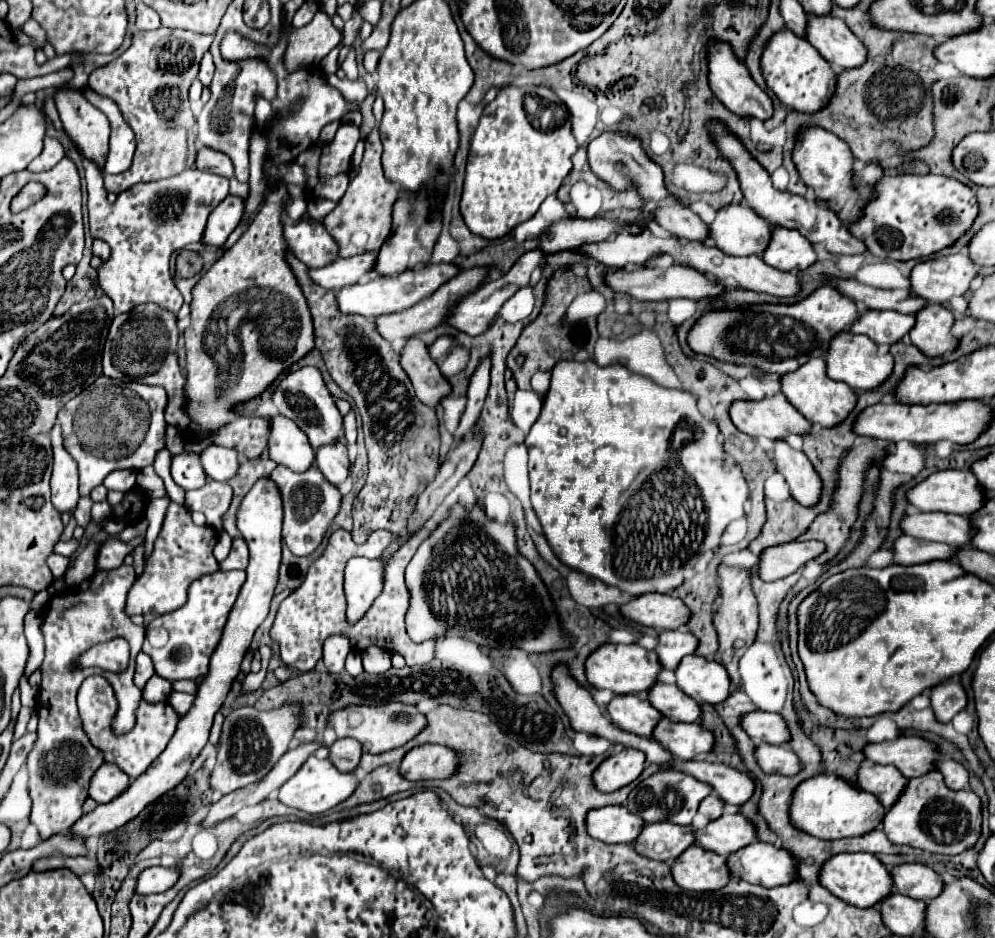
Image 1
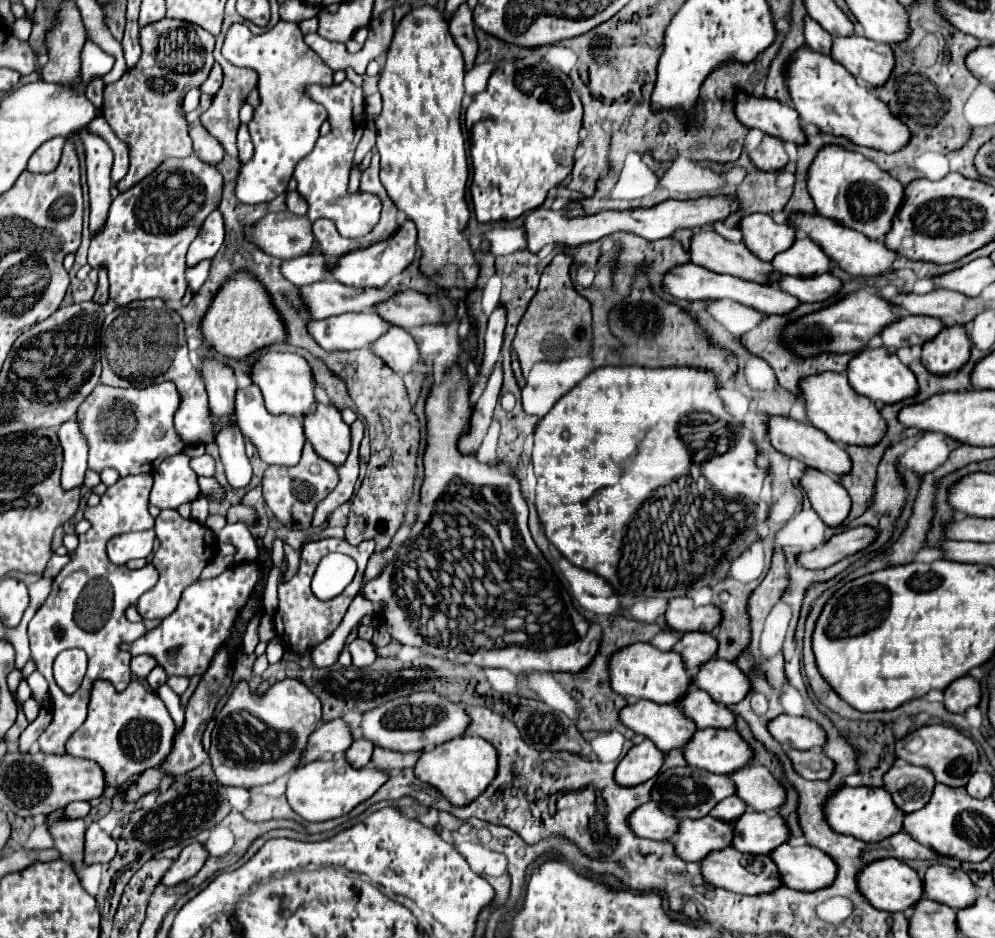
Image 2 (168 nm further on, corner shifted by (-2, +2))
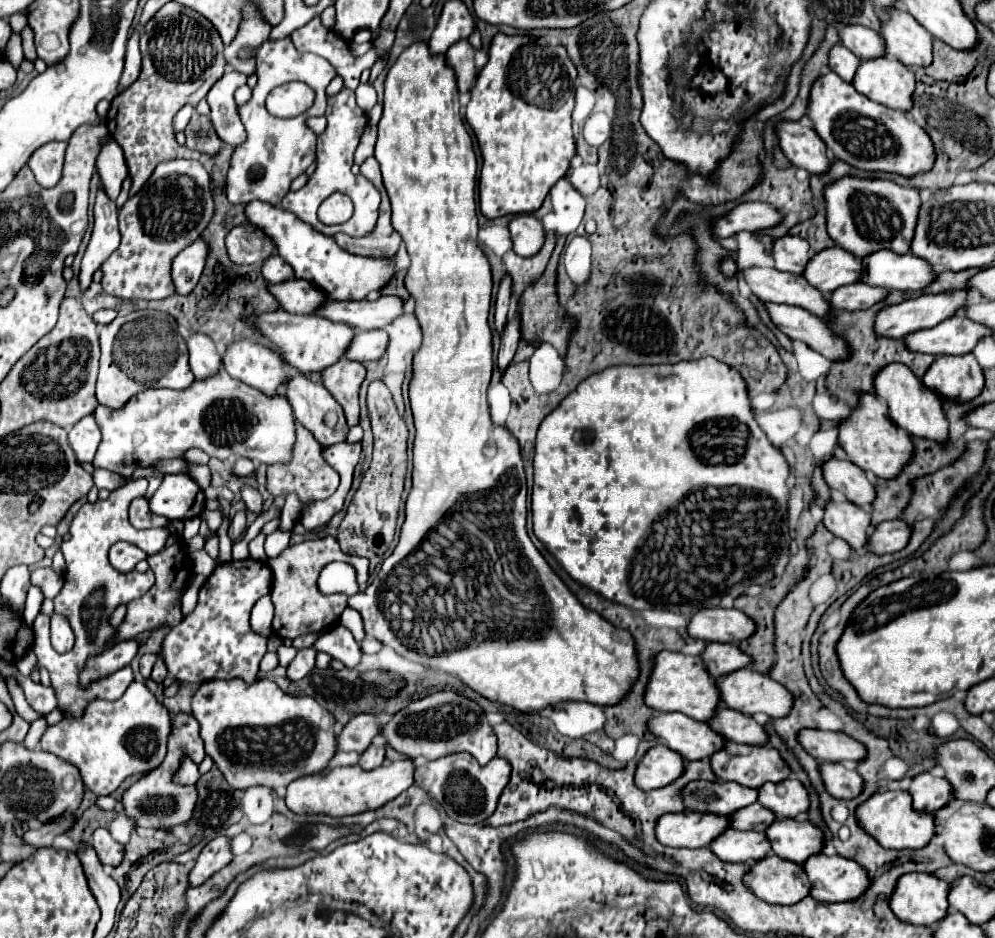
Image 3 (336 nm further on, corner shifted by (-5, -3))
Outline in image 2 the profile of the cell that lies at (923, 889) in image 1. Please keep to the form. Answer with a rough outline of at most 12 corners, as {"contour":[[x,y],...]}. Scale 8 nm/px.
{"contour":[[932,865],[926,899],[966,909],[978,891],[966,871]]}

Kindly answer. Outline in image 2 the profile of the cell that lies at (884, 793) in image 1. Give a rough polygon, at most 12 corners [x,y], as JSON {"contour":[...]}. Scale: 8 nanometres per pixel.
{"contour":[[894,765],[884,789],[906,813],[930,801],[936,779],[928,767]]}

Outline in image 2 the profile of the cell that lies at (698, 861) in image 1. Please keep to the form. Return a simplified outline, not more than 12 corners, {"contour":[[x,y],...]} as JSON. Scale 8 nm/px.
{"contour":[[734,847],[702,859],[714,887],[760,895],[782,887],[770,855]]}

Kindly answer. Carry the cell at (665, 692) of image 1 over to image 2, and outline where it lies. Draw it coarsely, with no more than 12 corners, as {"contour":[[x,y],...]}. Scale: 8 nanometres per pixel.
{"contour":[[700,689],[682,699],[698,729],[732,729],[736,715]]}

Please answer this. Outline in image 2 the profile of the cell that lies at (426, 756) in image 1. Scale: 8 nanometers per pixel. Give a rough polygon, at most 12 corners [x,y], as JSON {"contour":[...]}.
{"contour":[[462,735],[414,767],[450,805],[470,805],[496,777],[496,749]]}

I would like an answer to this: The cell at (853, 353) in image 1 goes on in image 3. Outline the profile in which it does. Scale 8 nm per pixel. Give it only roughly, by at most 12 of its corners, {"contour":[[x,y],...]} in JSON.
{"contour":[[887,364],[873,388],[913,436],[947,440],[941,400],[905,364]]}

